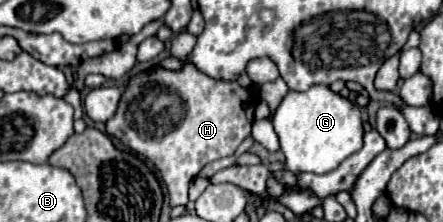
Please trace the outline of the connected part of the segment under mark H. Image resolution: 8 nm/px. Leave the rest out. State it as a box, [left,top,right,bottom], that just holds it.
[106,65,256,205]

